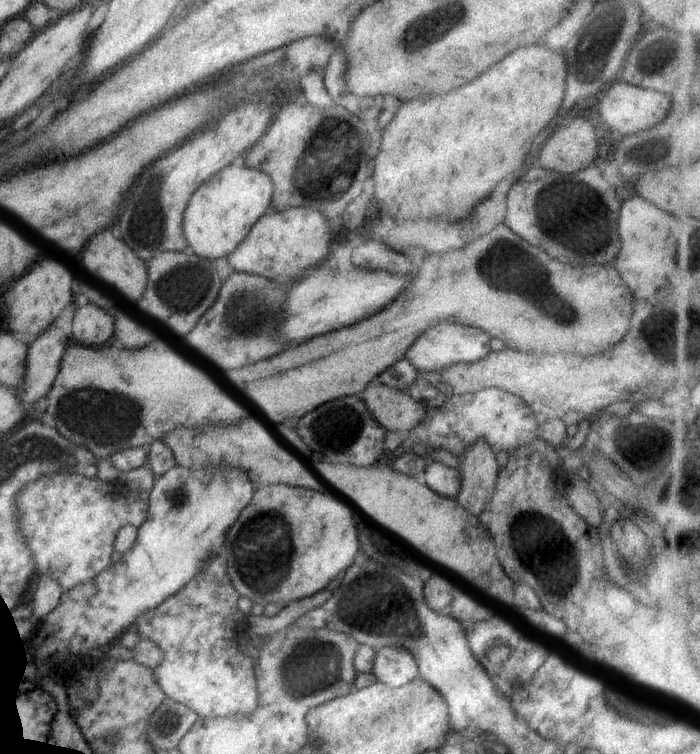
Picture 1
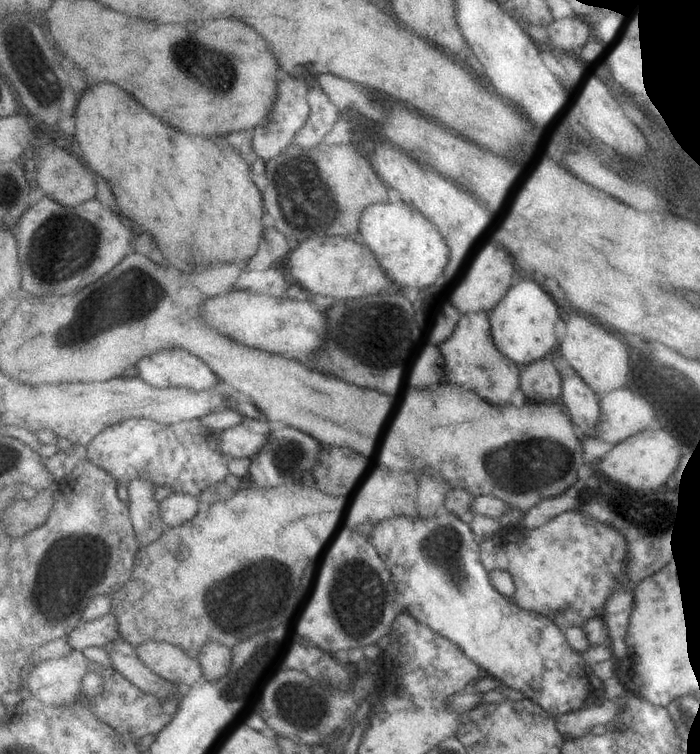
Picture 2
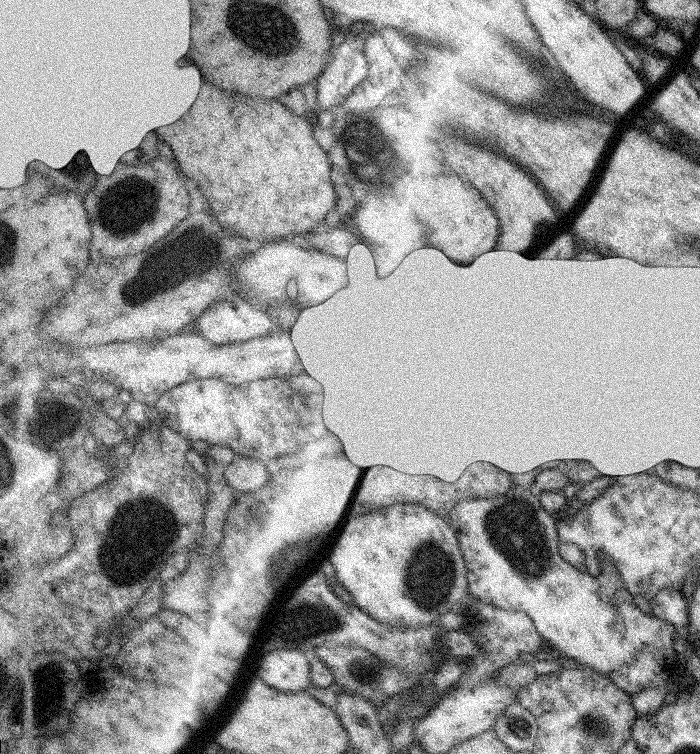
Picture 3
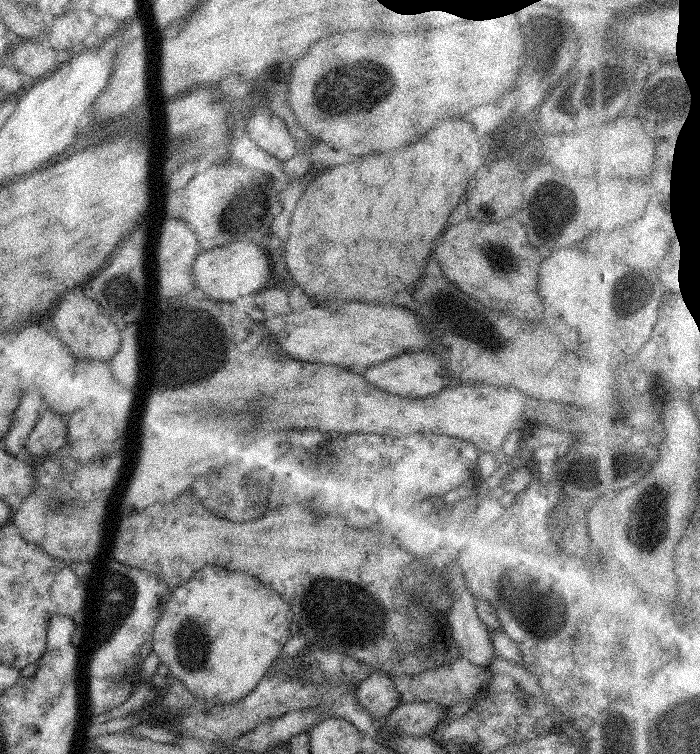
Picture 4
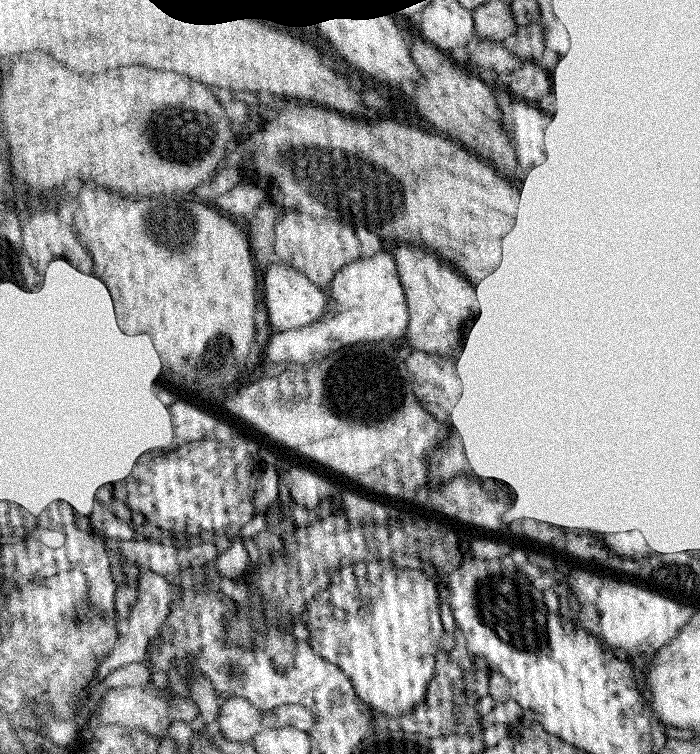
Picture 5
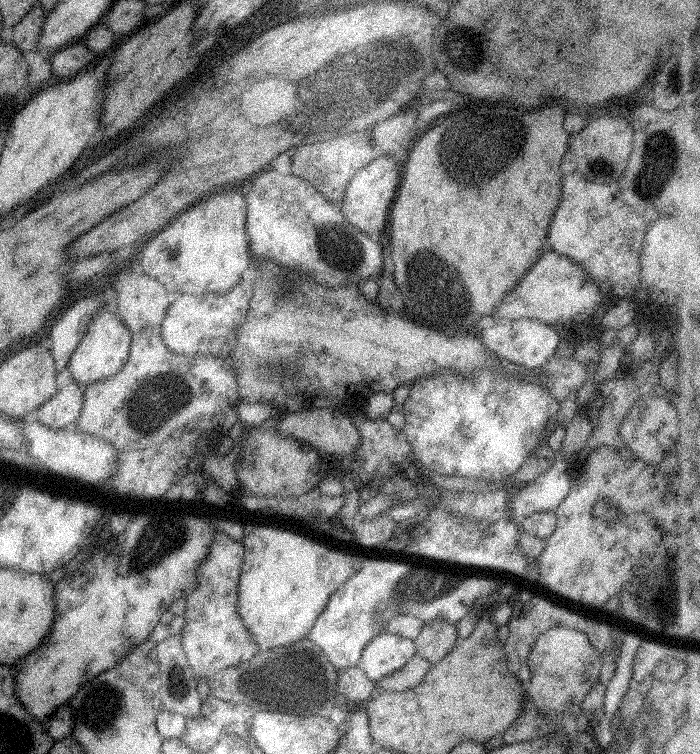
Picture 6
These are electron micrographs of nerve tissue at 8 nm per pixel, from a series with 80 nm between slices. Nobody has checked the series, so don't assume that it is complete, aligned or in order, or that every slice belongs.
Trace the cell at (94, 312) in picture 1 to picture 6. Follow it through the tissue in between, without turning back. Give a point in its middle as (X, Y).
(63, 409)

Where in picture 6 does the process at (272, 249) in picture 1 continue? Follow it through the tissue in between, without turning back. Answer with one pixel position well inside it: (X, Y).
(369, 197)

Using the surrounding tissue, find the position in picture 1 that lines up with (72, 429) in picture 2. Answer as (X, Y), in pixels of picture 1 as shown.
(558, 405)

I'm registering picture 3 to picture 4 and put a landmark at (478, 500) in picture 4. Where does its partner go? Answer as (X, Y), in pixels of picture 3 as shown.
(154, 446)

